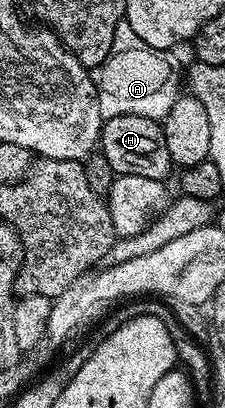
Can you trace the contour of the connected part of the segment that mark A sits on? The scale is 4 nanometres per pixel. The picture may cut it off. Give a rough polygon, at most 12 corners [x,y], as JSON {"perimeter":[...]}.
{"perimeter":[[122,21],[94,71],[101,116],[157,121],[180,63]]}

